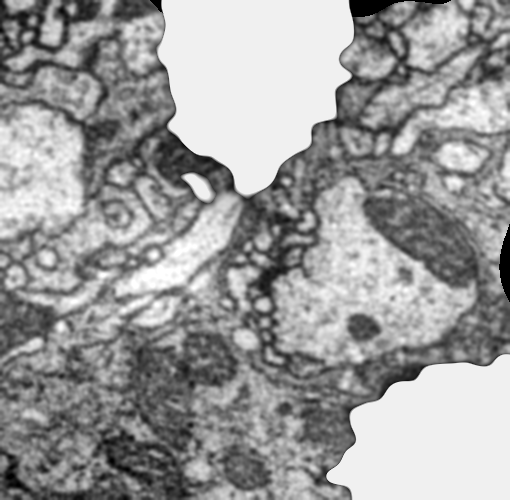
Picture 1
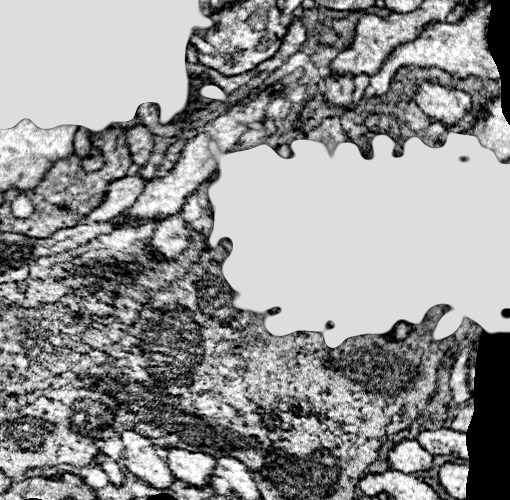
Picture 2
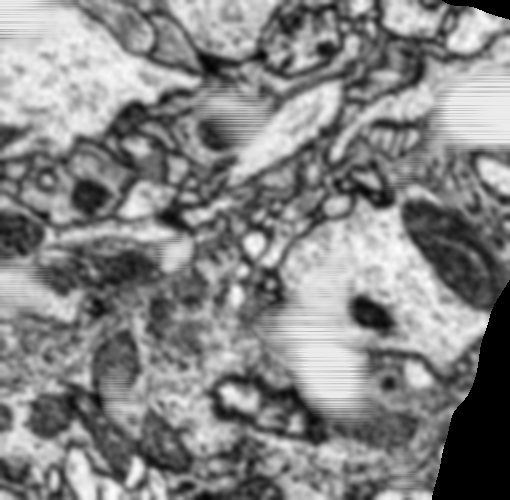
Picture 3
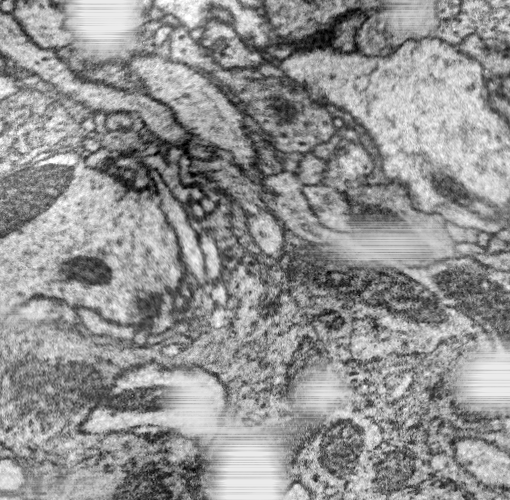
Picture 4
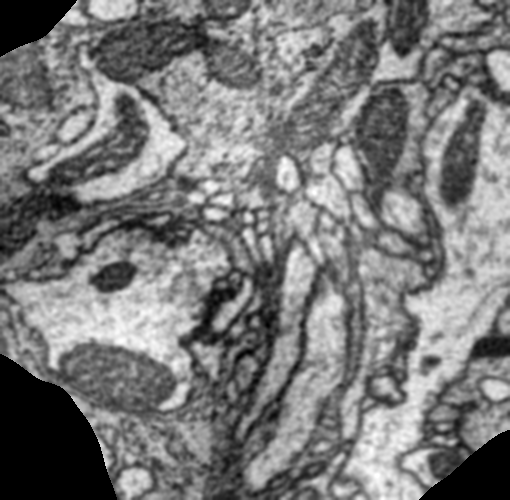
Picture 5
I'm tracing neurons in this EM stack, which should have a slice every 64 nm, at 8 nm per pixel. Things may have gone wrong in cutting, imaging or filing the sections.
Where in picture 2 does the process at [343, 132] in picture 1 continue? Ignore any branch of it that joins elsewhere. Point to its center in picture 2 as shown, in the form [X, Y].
[338, 92]

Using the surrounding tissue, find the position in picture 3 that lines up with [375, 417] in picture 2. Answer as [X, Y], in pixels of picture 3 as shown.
[339, 453]

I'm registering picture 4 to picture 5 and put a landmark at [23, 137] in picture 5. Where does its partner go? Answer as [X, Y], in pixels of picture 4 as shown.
[91, 468]

